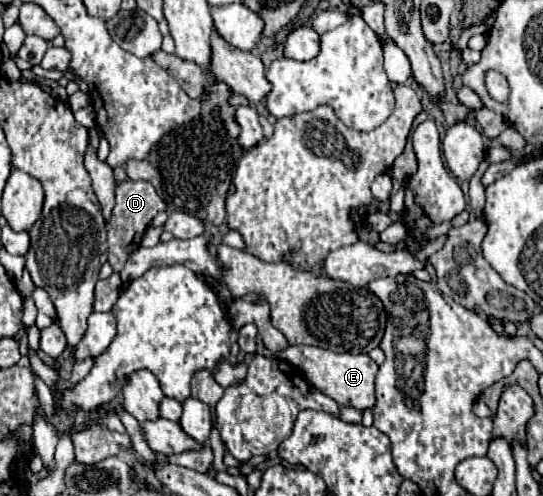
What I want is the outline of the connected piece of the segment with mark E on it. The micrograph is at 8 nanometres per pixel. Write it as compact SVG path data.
M289 346L281 354L277 354L283 360L289 360L295 368L305 372L305 378L315 388L321 388L327 396L331 396L339 406L351 406L357 410L367 410L375 406L375 376L377 376L377 364L367 354L337 354L331 350L323 350L317 346Z

